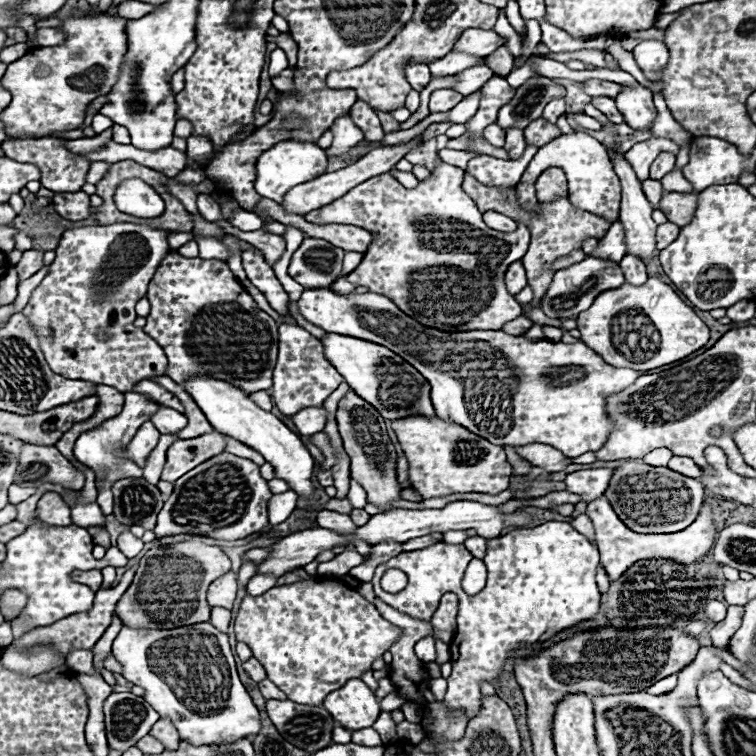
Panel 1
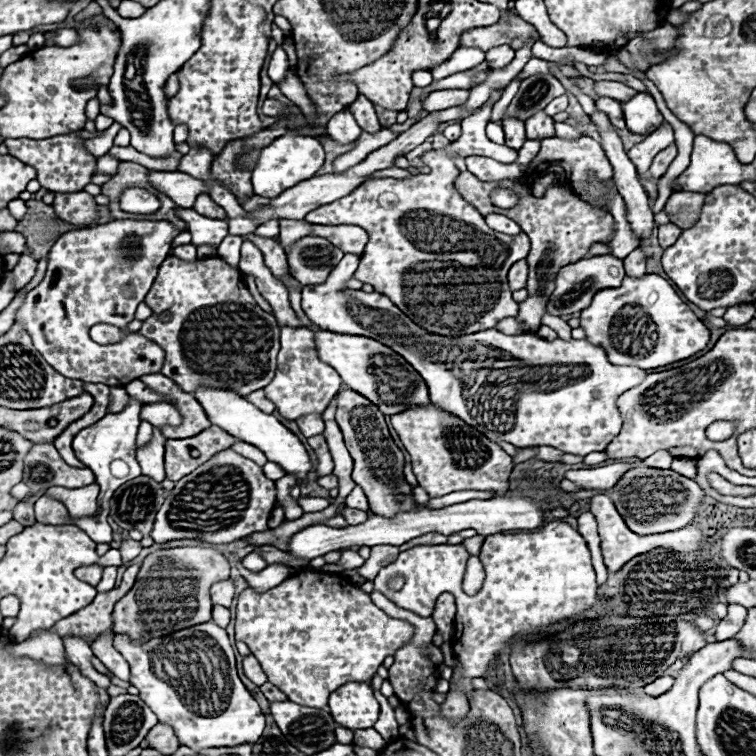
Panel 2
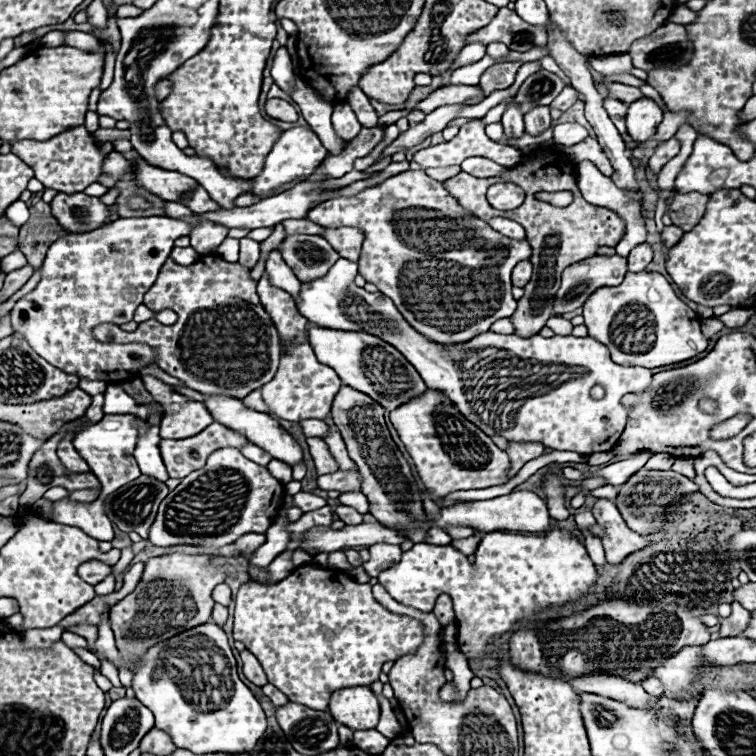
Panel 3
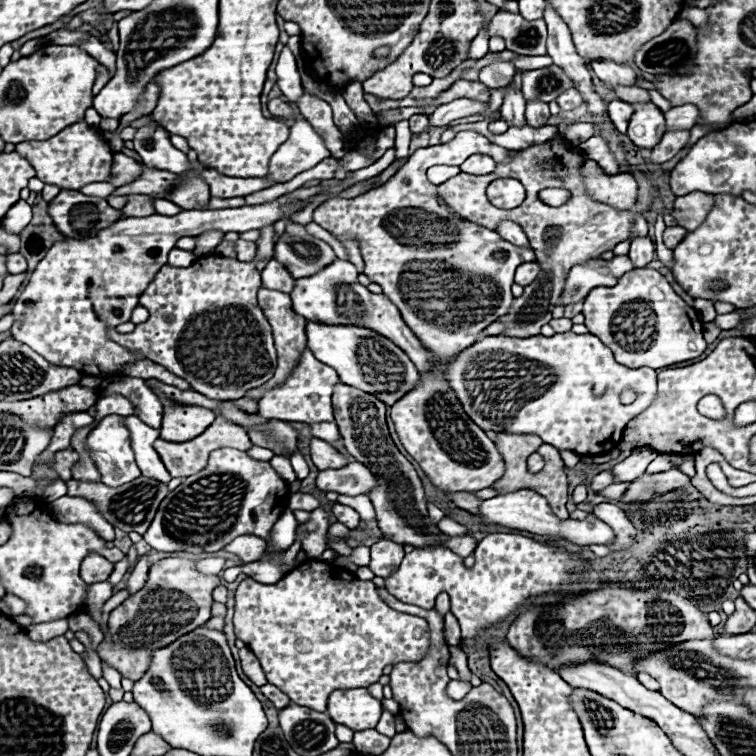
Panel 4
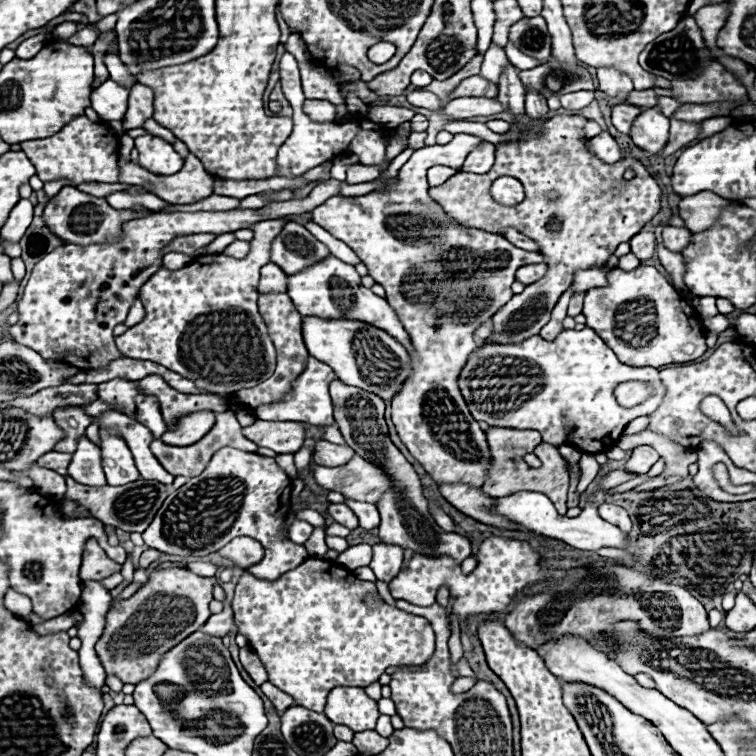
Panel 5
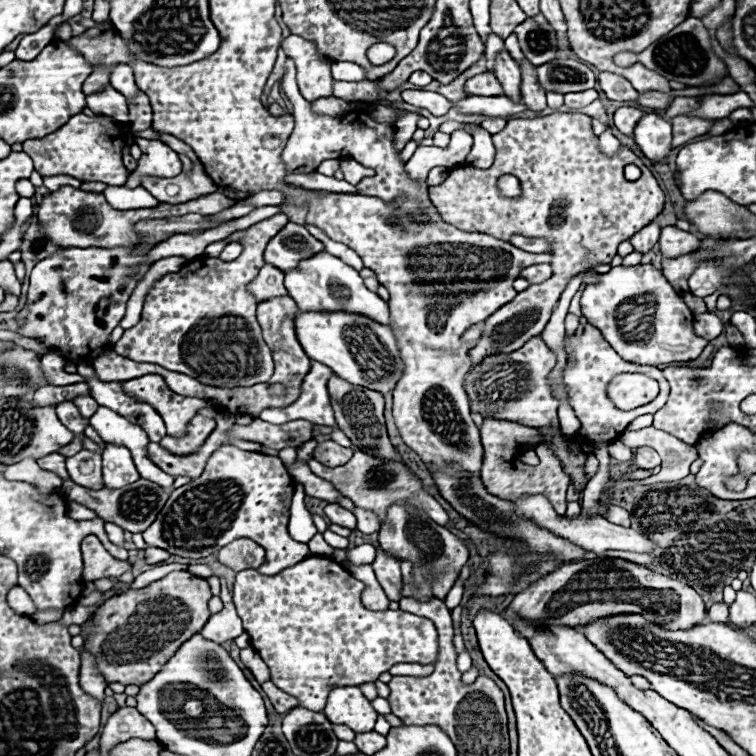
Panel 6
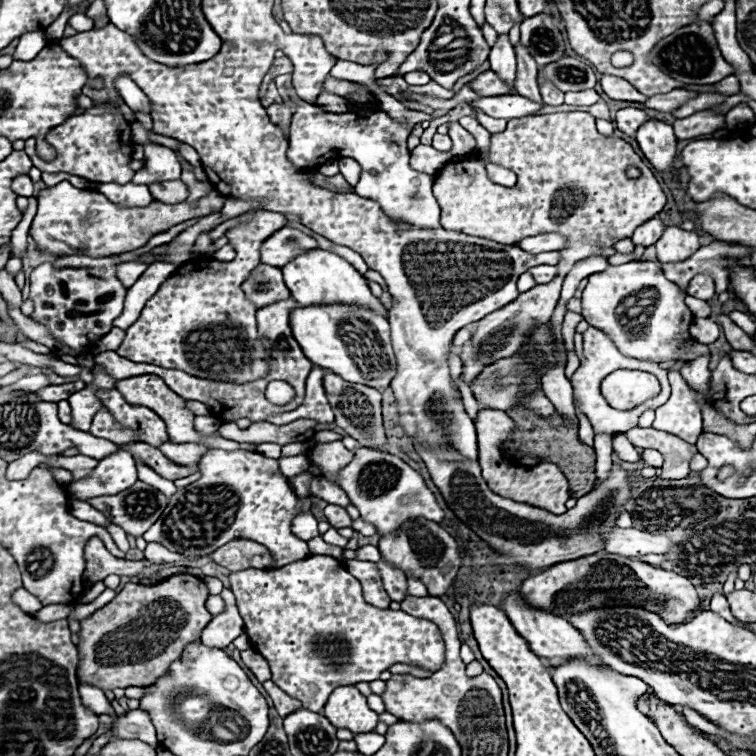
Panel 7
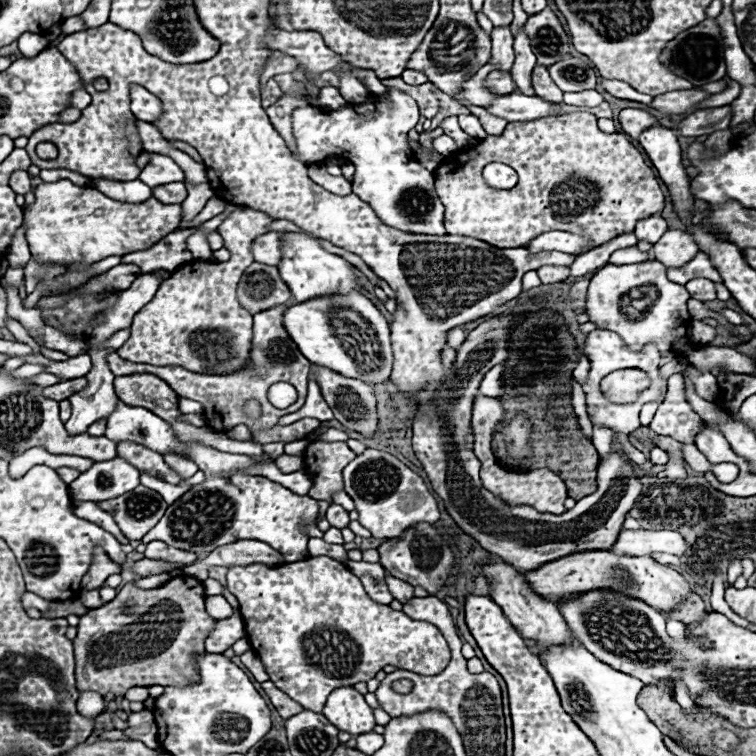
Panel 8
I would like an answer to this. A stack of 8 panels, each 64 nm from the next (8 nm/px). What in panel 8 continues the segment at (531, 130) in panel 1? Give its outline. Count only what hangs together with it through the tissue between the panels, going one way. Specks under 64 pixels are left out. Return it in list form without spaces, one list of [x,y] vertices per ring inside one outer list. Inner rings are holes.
[[[524,30],[516,34],[514,50],[516,50],[516,60],[512,66],[512,80],[518,92],[530,92],[530,96],[534,96],[536,92],[532,88],[532,70],[536,66],[536,56],[530,50],[530,40],[524,34]]]

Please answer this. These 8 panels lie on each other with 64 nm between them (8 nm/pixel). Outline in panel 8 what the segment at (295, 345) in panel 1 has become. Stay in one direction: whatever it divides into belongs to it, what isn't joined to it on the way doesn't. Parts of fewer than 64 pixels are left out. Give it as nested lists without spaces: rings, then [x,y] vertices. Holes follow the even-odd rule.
[[[314,380],[308,382],[308,396],[306,396],[304,406],[298,412],[292,412],[281,417],[278,424],[288,425],[296,422],[296,420],[302,420],[302,418],[316,418],[320,422],[328,422],[334,418],[332,410],[328,408],[328,404],[324,402],[324,398],[320,394],[320,386]]]

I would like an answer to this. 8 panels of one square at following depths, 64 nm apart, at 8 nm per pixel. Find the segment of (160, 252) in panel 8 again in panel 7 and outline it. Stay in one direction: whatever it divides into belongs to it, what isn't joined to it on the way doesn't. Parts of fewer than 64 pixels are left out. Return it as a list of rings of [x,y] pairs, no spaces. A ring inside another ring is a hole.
[[[218,212],[218,214],[210,214],[210,216],[204,216],[204,218],[200,218],[200,222],[196,222],[194,226],[190,226],[190,228],[186,228],[184,232],[180,232],[168,246],[168,256],[166,258],[158,258],[156,262],[174,262],[174,264],[184,264],[184,262],[188,262],[188,260],[192,260],[192,256],[190,256],[190,246],[196,242],[196,238],[202,234],[202,232],[206,232],[206,230],[210,230],[210,228],[214,228],[216,224],[220,224],[222,222],[222,212]]]

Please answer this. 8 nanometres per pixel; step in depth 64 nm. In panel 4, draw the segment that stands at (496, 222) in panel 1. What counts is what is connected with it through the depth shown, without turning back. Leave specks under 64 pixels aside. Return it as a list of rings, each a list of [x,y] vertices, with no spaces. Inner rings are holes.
[[[502,220],[502,222],[498,224],[496,230],[498,230],[498,234],[500,234],[504,240],[510,240],[512,244],[518,244],[518,246],[530,246],[526,234],[522,232],[522,228],[520,228],[518,224],[510,222],[510,220]]]

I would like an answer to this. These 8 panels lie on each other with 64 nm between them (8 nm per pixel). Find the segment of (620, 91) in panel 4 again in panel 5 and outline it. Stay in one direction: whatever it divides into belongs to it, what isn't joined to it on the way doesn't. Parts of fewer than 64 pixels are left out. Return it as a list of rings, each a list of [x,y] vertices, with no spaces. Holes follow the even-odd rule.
[[[632,90],[628,96],[626,96],[628,104],[634,104],[634,106],[642,106],[642,108],[654,108],[656,106],[656,92],[654,90]]]

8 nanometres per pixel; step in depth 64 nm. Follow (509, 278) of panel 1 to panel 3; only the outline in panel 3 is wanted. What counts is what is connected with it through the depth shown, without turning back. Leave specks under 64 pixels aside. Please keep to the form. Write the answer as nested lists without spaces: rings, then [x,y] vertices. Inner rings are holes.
[[[528,260],[524,262],[518,262],[512,270],[512,286],[516,288],[524,288],[530,280],[530,274],[532,274],[532,264]]]

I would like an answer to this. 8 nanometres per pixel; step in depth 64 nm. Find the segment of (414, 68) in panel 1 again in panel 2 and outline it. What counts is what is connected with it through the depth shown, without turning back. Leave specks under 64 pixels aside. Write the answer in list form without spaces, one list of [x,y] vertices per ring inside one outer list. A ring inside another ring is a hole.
[[[414,70],[414,72],[412,72],[412,82],[414,82],[414,86],[418,86],[418,88],[428,86],[428,84],[432,82],[430,70]]]

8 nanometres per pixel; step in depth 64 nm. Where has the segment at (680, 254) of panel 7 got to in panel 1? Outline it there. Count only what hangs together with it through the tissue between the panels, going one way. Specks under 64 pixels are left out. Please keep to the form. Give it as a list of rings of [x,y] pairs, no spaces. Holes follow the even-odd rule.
[[[664,222],[664,224],[658,224],[656,228],[656,242],[658,242],[658,250],[666,248],[670,242],[674,242],[674,238],[678,236],[680,232],[680,226],[672,224],[672,222]]]

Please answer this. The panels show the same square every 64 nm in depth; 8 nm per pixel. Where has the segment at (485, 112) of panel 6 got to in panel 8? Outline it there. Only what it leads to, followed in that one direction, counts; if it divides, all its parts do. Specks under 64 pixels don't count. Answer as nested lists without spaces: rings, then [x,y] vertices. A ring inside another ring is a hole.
[[[520,92],[504,94],[492,100],[486,110],[494,116],[502,116],[508,122],[520,122],[520,120],[536,120],[544,116],[556,116],[558,112],[552,110],[554,104],[538,98],[538,96],[526,96]]]

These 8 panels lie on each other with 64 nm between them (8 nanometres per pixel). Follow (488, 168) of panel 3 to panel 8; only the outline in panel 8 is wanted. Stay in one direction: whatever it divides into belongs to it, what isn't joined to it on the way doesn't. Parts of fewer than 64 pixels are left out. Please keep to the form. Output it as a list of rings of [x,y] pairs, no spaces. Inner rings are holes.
[[[462,114],[462,116],[458,116],[458,120],[460,120],[462,130],[464,130],[466,134],[474,136],[476,140],[484,140],[484,136],[488,136],[488,134],[484,132],[480,120],[478,120],[474,114]]]

